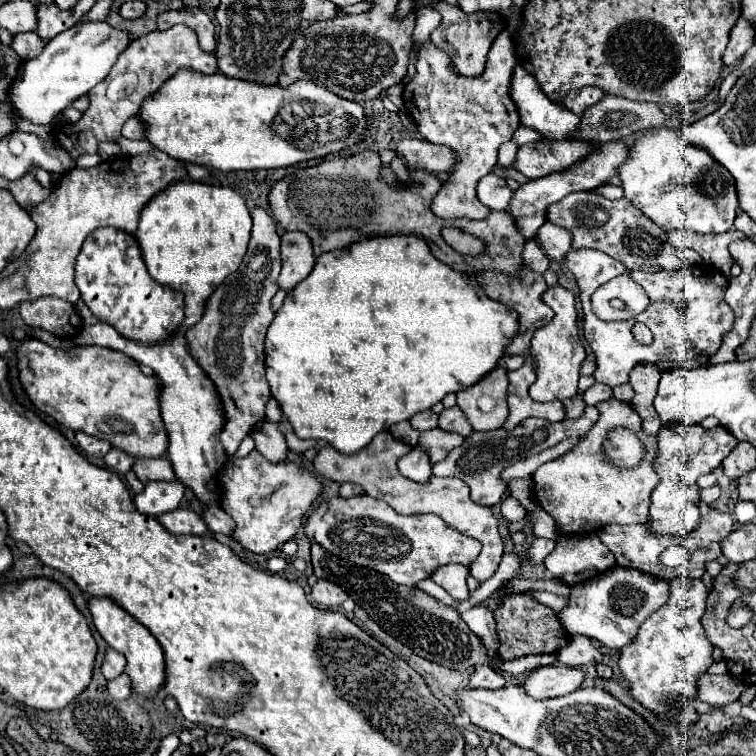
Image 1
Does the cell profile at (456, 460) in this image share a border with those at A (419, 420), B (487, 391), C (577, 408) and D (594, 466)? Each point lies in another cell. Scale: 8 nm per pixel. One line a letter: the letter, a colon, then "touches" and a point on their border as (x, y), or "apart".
A: apart
B: touches (488, 430)
C: touches (578, 416)
D: touches (595, 421)

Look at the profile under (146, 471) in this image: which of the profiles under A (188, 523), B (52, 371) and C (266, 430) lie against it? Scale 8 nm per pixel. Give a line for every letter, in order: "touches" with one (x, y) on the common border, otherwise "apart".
A: apart
B: touches (151, 458)
C: apart

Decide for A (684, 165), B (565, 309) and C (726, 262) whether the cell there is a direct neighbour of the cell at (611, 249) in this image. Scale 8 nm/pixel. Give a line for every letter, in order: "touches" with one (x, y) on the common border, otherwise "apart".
A: touches (644, 214)
B: apart
C: touches (671, 243)

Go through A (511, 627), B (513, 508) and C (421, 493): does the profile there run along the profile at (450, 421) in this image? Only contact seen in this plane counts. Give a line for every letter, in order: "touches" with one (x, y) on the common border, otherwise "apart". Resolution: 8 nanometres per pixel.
A: apart
B: apart
C: apart

